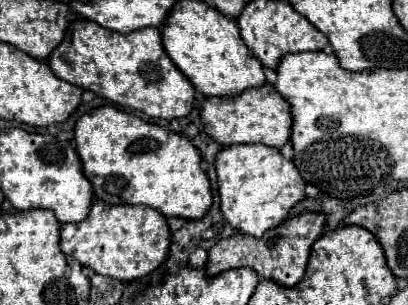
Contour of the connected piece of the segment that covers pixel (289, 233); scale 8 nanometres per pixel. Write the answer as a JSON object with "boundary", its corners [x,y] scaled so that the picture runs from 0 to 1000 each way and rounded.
{"boundary":[[[740,702],[735,715],[716,715],[716,721],[696,728],[676,754],[657,754],[657,767],[637,787],[623,774],[603,774],[603,767],[578,767],[569,780],[549,780],[510,820],[505,898],[529,905],[564,879],[618,879],[637,918],[647,918],[647,911],[672,918],[686,938],[716,944],[740,918],[740,905],[750,892],[760,813],[789,774],[789,754],[794,754],[789,702]]]}

